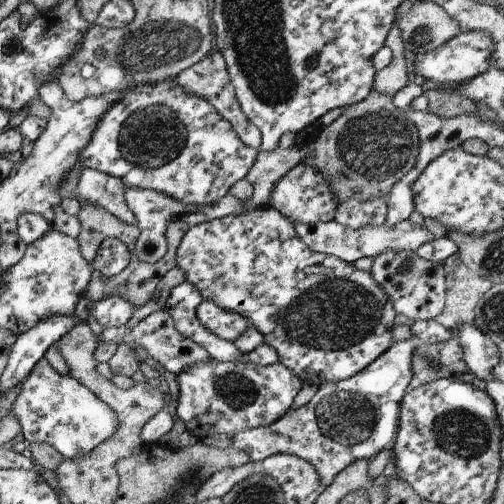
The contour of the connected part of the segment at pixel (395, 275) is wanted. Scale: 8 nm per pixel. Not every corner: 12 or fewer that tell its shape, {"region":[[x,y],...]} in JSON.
{"region":[[386,250],[370,268],[401,318],[434,320],[449,278],[414,250]]}

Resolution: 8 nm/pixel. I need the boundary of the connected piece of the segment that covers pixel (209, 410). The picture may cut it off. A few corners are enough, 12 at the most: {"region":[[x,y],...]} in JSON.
{"region":[[280,362],[184,368],[176,415],[200,441],[276,423],[302,388]]}

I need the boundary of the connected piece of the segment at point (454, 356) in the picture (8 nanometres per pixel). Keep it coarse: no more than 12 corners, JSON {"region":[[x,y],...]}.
{"region":[[455,335],[418,341],[406,393],[449,378],[486,388],[464,362]]}

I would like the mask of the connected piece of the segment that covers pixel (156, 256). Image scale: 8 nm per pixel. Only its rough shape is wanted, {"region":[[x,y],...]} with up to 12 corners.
{"region":[[124,189],[141,236],[132,252],[154,264],[167,251],[174,220],[190,227],[258,206],[226,195],[182,204],[162,192]]}

